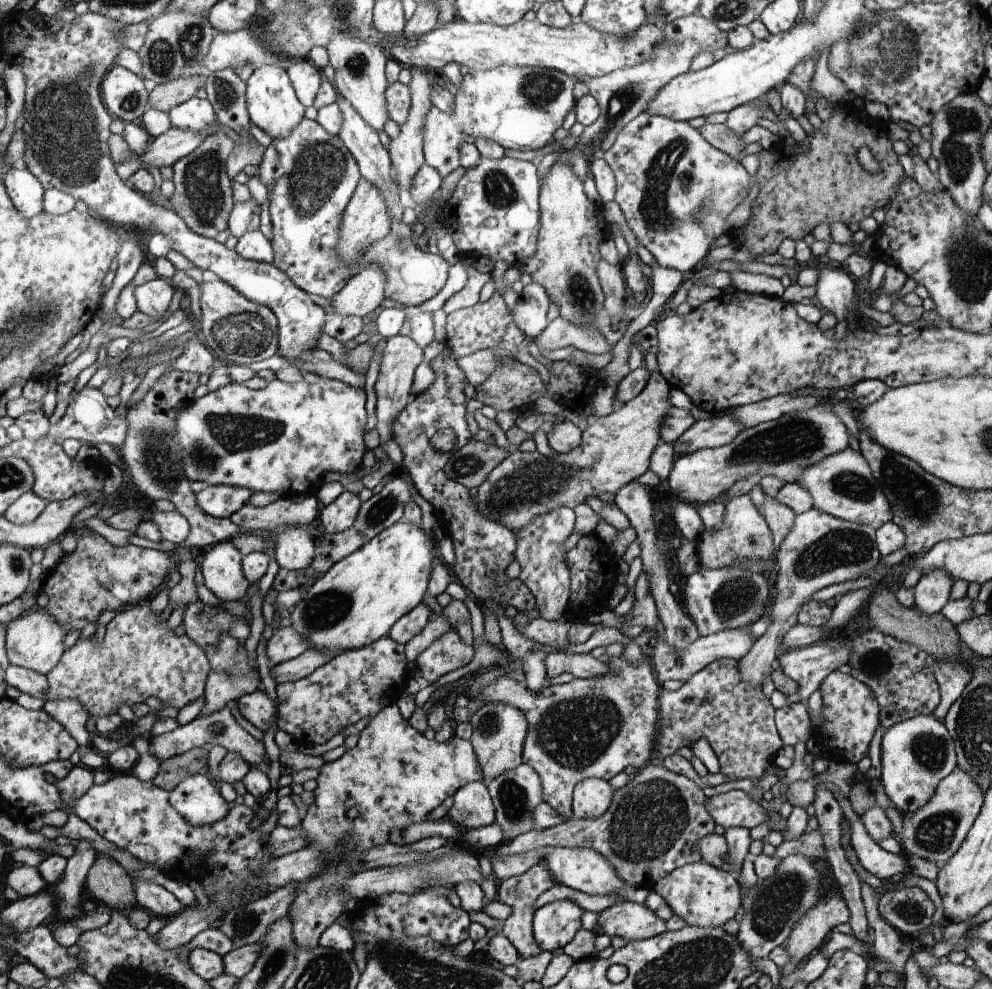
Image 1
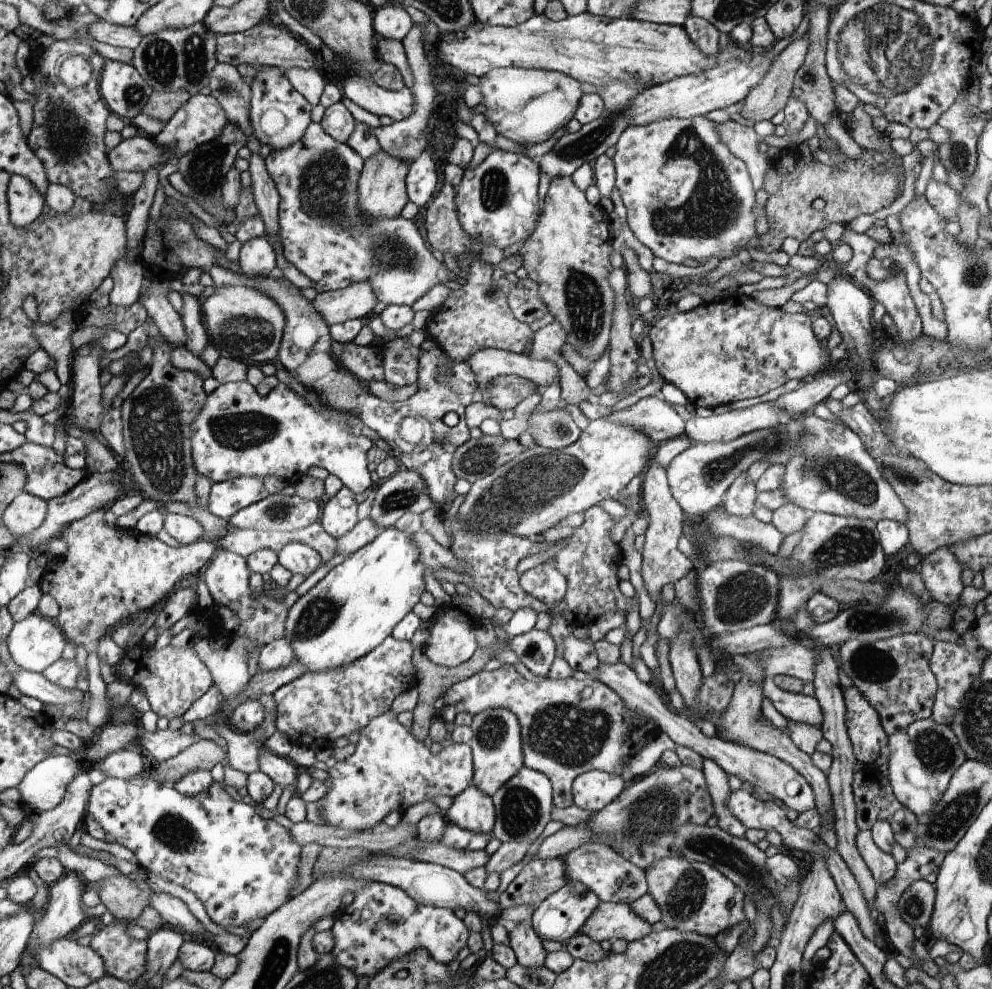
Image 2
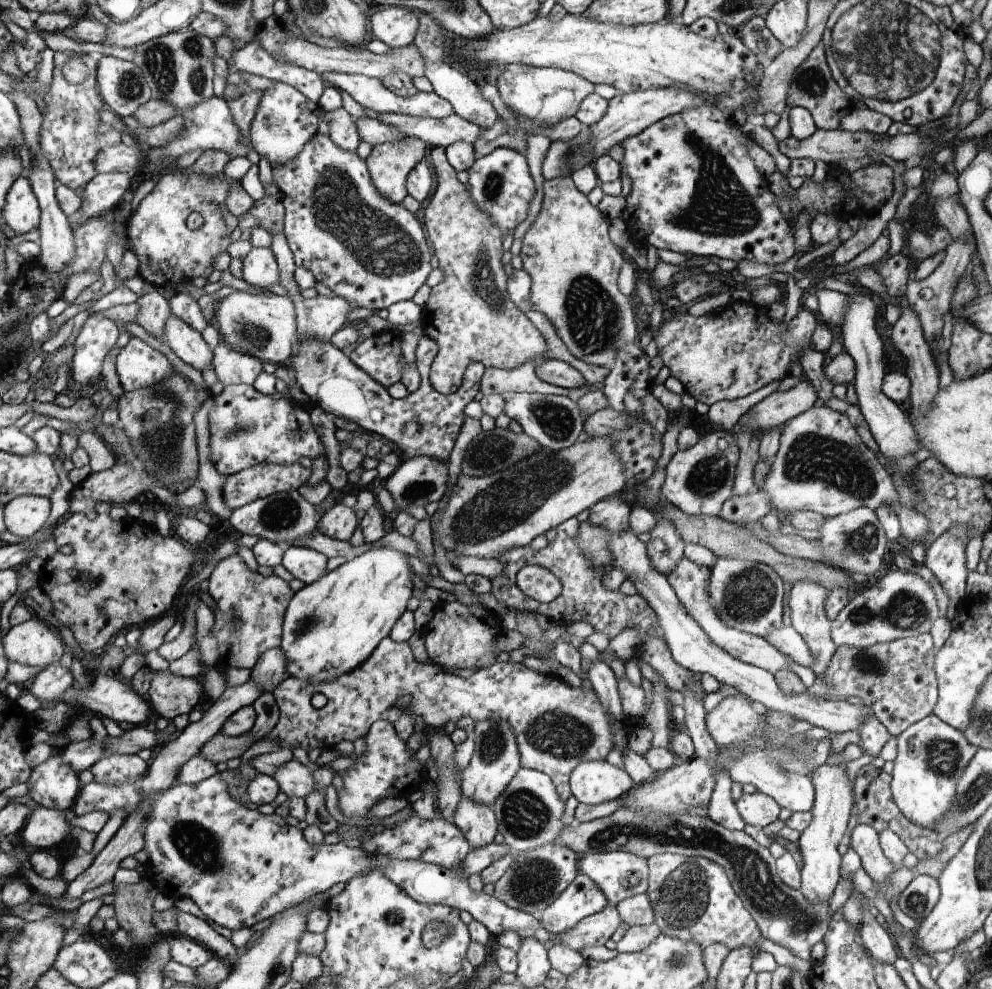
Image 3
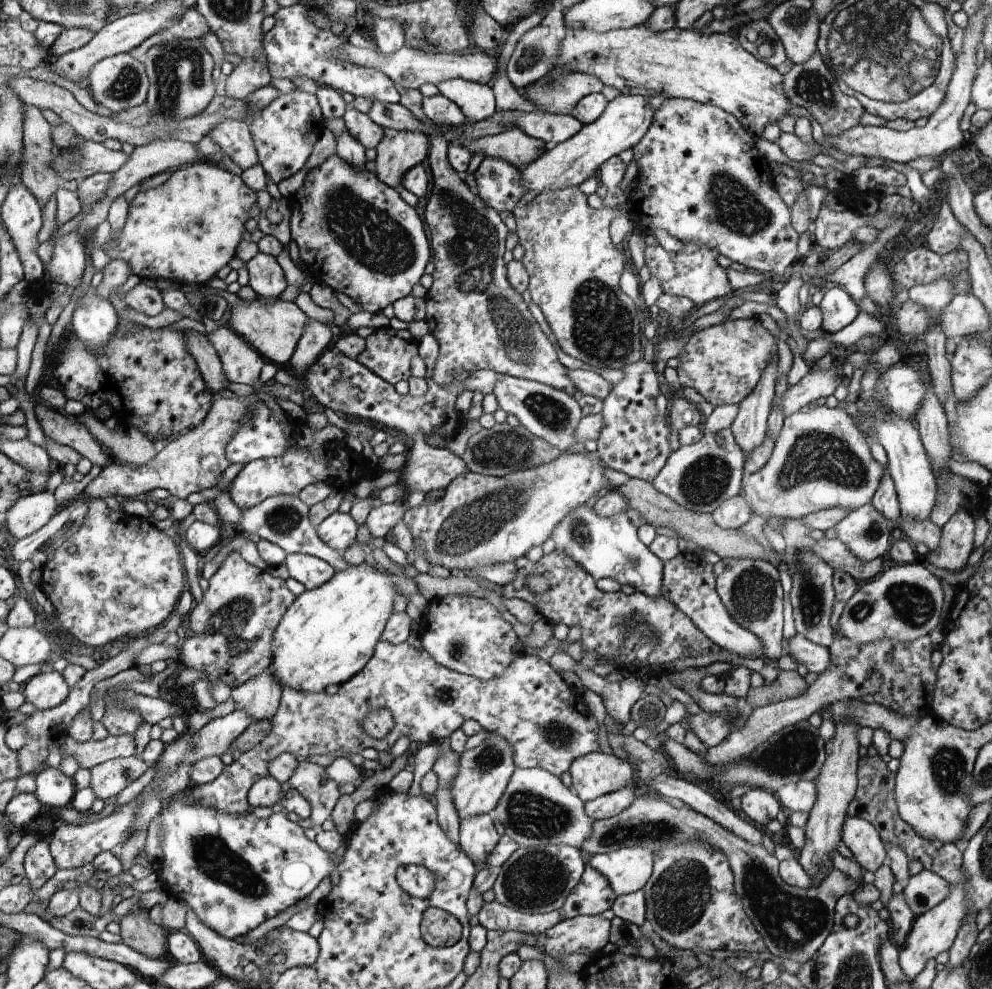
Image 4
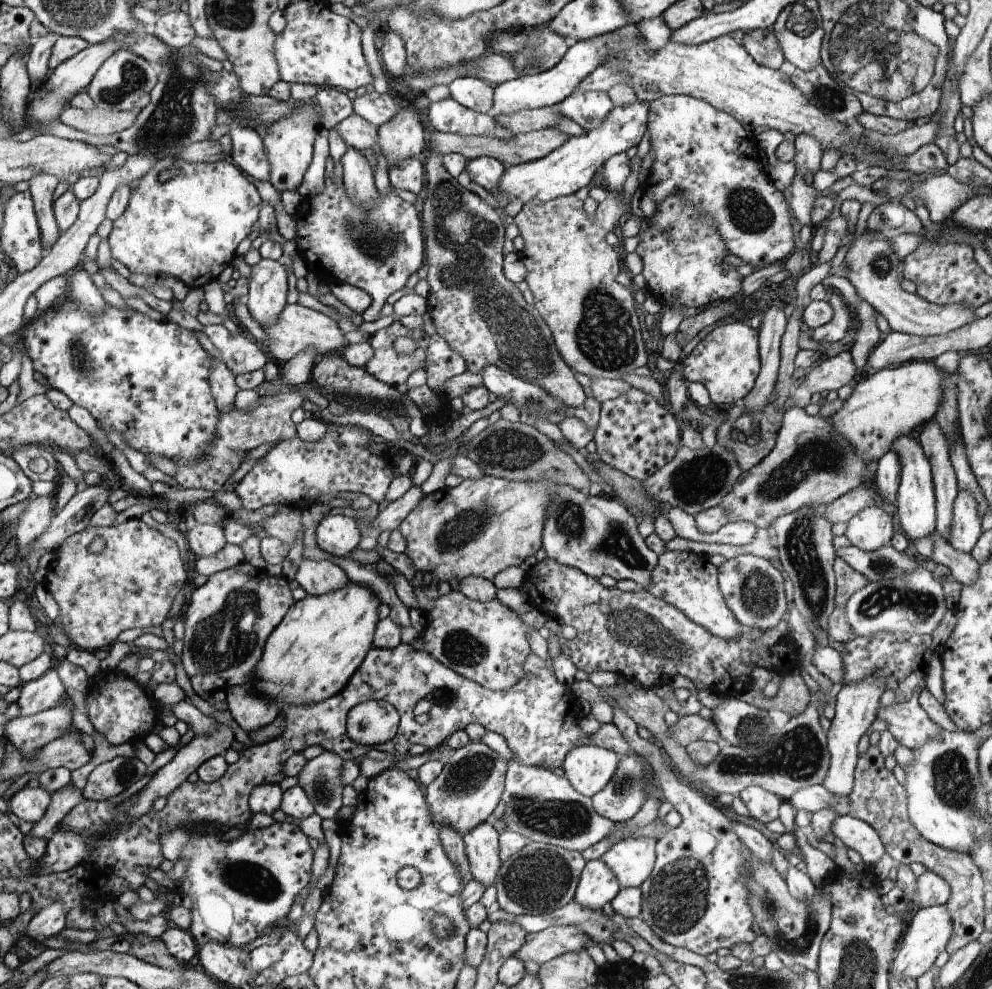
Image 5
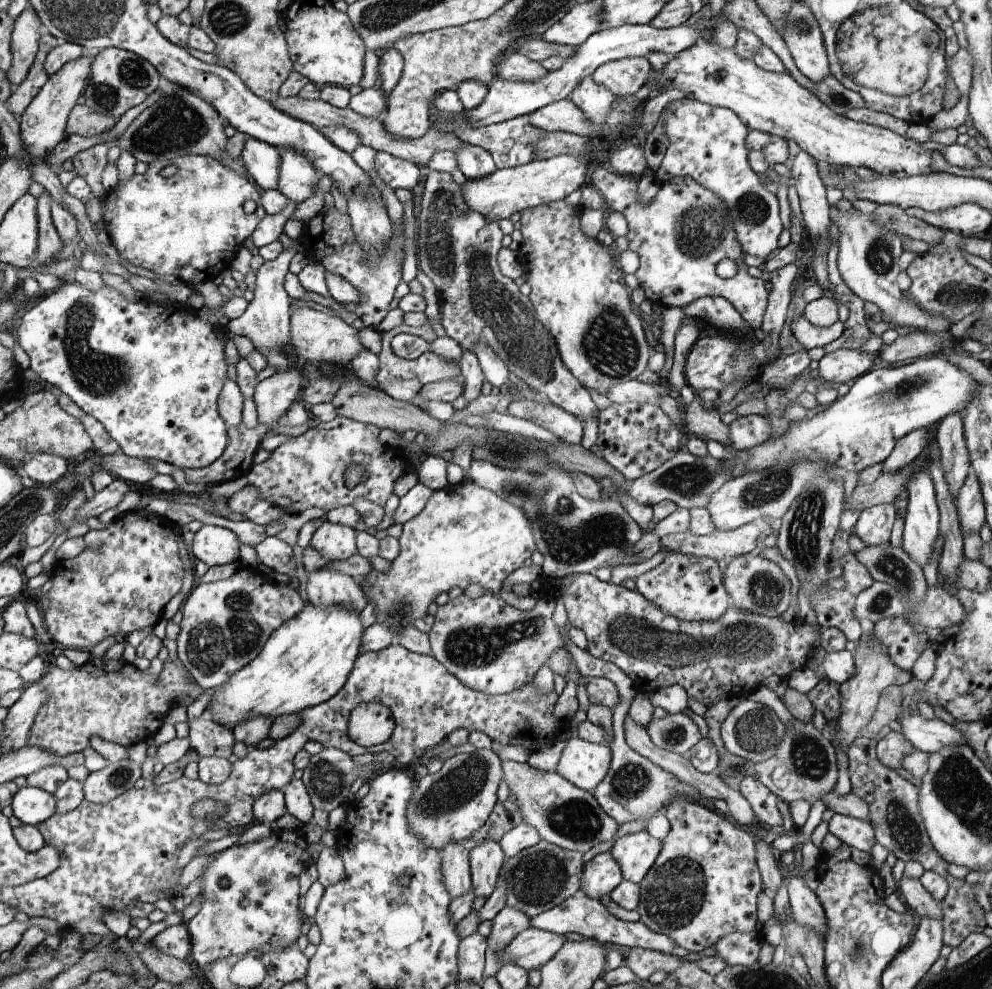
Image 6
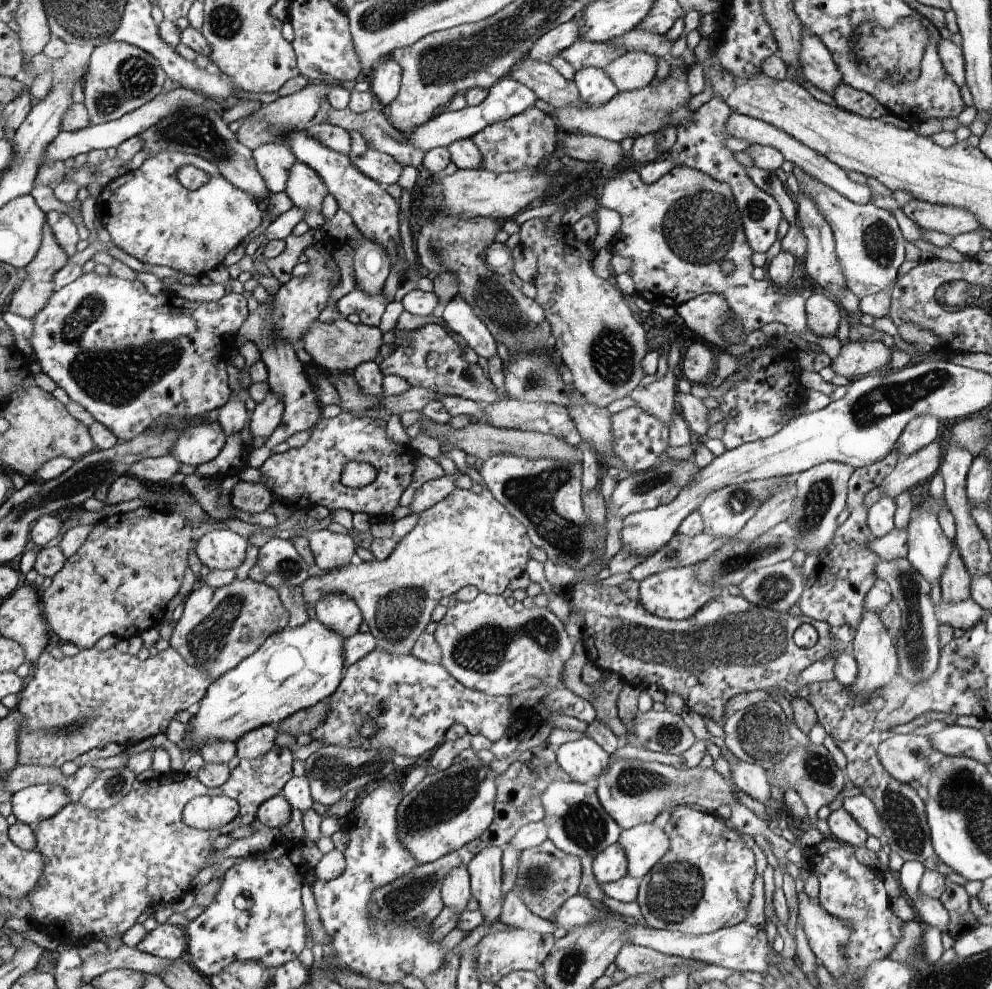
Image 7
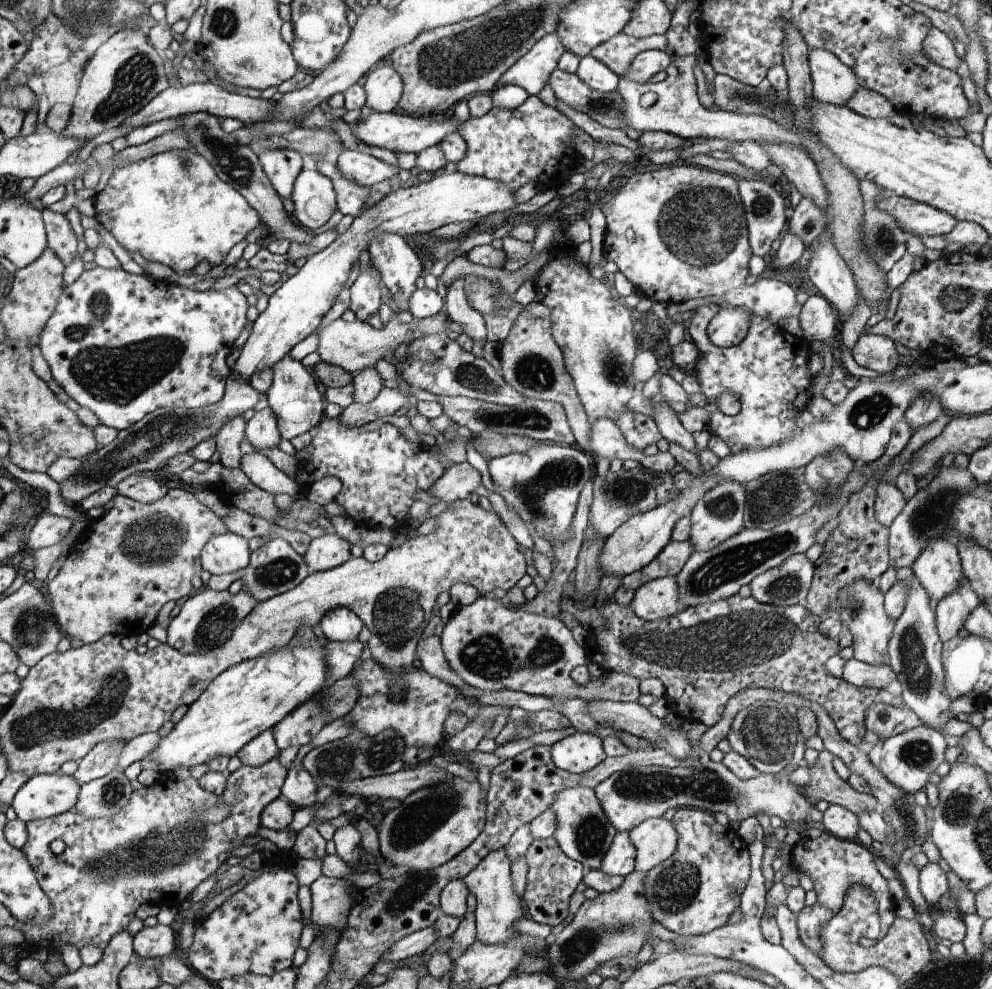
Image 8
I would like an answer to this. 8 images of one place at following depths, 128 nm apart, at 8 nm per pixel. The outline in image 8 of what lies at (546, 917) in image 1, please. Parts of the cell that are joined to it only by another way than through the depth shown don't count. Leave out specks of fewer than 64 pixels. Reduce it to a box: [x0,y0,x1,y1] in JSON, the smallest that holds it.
[600,832,636,877]

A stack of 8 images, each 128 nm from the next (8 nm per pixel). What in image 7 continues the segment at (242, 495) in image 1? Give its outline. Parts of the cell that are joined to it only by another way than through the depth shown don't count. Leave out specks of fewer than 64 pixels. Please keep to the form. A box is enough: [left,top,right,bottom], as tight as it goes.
[259,411,416,517]

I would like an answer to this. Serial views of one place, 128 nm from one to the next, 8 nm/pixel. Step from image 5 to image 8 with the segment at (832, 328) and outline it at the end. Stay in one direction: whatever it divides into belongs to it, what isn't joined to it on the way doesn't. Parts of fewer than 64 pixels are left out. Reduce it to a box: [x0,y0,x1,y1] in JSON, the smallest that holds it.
[600,162,802,347]

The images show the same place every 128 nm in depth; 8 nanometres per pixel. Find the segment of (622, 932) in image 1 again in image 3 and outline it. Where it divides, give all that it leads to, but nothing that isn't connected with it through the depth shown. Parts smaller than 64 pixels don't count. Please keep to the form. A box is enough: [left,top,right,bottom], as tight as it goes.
[553,904,622,952]

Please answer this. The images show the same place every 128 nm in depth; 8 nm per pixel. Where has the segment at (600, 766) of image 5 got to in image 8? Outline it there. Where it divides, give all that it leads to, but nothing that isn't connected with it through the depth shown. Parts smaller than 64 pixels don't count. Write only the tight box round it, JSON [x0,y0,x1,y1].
[550,731,607,774]

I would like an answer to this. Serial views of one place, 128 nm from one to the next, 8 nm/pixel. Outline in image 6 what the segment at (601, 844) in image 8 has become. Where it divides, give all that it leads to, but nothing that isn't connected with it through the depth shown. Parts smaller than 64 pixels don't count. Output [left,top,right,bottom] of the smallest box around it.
[502,760,620,854]

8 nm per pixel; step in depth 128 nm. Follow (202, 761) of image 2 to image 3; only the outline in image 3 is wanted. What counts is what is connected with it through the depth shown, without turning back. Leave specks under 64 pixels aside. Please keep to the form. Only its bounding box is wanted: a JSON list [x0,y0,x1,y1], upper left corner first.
[199,730,256,765]

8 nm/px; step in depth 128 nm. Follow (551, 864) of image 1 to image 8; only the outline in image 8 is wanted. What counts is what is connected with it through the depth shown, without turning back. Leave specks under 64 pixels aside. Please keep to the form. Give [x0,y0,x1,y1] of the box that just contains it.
[630,817,679,873]

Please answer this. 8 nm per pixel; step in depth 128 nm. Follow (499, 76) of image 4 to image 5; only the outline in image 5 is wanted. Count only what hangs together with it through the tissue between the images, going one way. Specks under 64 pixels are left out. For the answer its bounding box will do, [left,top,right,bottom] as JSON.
[555,90,614,131]

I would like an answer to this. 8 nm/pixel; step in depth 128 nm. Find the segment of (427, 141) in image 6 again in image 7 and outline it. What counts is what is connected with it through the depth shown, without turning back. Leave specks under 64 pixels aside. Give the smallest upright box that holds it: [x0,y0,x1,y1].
[326,107,426,167]

